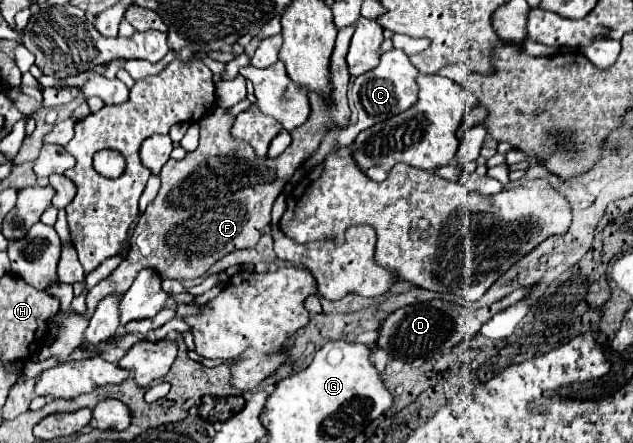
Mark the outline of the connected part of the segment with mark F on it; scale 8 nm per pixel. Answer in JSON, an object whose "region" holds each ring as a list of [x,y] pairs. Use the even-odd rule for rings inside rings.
{"region":[[[354,25],[338,29],[330,63],[334,103],[324,107],[324,101],[310,95],[310,117],[304,125],[292,131],[292,145],[282,155],[258,157],[246,141],[234,139],[230,129],[236,115],[232,115],[228,109],[216,105],[198,121],[198,149],[186,155],[182,161],[170,159],[160,171],[160,191],[146,207],[134,229],[128,259],[124,259],[94,289],[90,289],[86,295],[86,313],[65,320],[52,346],[46,350],[45,346],[40,348],[31,358],[32,361],[42,362],[51,357],[55,357],[60,364],[68,361],[69,354],[83,342],[82,333],[88,327],[98,303],[108,295],[124,295],[142,269],[154,269],[162,279],[196,279],[224,255],[236,249],[254,247],[258,243],[262,231],[266,225],[270,225],[270,209],[274,199],[280,195],[298,165],[302,165],[302,161],[306,161],[318,149],[324,133],[328,133],[328,123],[336,123],[336,129],[344,129],[350,123],[350,109],[346,101],[346,87],[350,81],[346,53],[352,33]]]}

